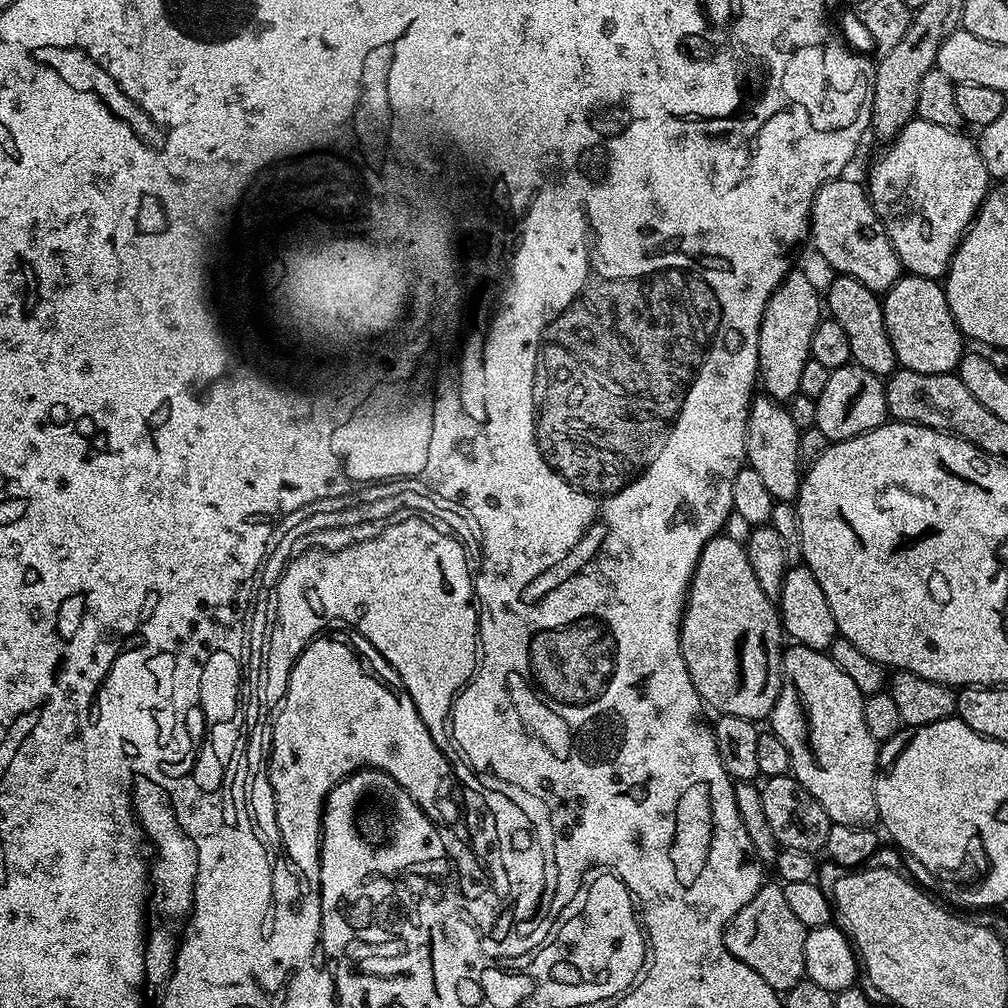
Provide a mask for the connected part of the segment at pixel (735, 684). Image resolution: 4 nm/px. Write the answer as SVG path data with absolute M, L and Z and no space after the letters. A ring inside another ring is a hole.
M718 534L710 542L706 542L706 546L696 563L696 569L692 575L692 583L688 586L688 595L684 601L684 616L680 619L680 649L682 650L682 658L686 662L686 670L694 682L696 693L700 696L701 701L709 709L712 707L716 714L720 716L733 716L734 718L742 718L743 720L751 720L753 722L760 722L763 716L764 719L771 717L774 706L778 702L782 679L782 657L785 645L783 643L780 644L780 636L782 637L782 625L777 605L770 598L766 598L766 594L762 594L762 586L758 586L758 578L754 578L754 569L750 566L750 558L746 558L744 545L734 542L734 538L723 534Z

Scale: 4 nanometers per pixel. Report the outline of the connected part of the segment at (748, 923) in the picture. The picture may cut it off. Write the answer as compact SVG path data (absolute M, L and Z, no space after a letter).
M771 882L761 884L758 894L754 894L754 898L750 898L750 902L746 902L746 906L738 910L738 914L734 914L734 918L724 927L724 945L734 958L746 962L746 966L750 966L754 974L762 974L764 981L776 992L786 994L799 980L805 979L804 951L808 929L802 926L802 922L798 922L798 917L791 912L789 904L786 903L783 887L779 883L776 884Z

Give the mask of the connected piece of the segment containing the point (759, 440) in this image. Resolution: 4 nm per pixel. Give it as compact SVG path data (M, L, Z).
M760 394L753 399L748 408L748 437L746 446L747 467L758 470L766 490L770 490L773 501L795 501L800 492L802 465L798 454L798 442L801 429L794 426L787 407L781 401L772 399L767 394Z

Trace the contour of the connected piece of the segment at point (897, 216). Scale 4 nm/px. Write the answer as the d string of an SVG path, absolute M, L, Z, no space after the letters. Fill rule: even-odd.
M913 118L885 147L888 149L873 162L868 172L868 197L884 223L886 234L900 259L901 269L913 276L940 278L947 273L952 255L990 191L990 177L982 162L977 141L962 133L954 128Z

